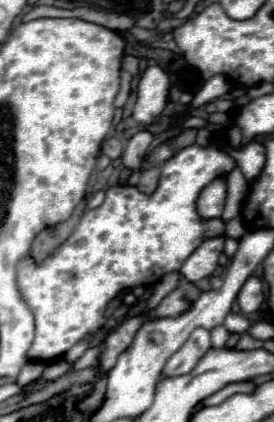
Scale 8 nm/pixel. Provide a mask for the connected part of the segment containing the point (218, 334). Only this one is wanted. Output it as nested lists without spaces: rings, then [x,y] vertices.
[[[223,325],[211,329],[211,343],[213,343],[213,347],[215,347],[215,349],[223,349],[225,343],[227,343],[227,339],[229,339],[229,335],[231,335],[231,333],[229,333]]]

